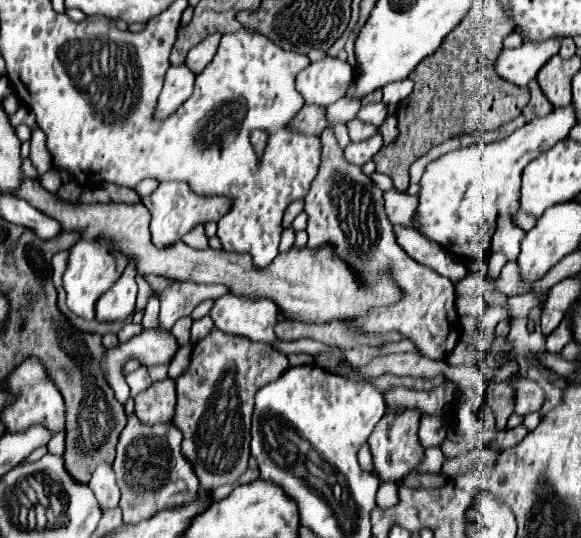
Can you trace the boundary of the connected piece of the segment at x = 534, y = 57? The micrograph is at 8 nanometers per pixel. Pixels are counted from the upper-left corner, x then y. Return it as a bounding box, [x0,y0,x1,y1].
[496,39,560,87]

